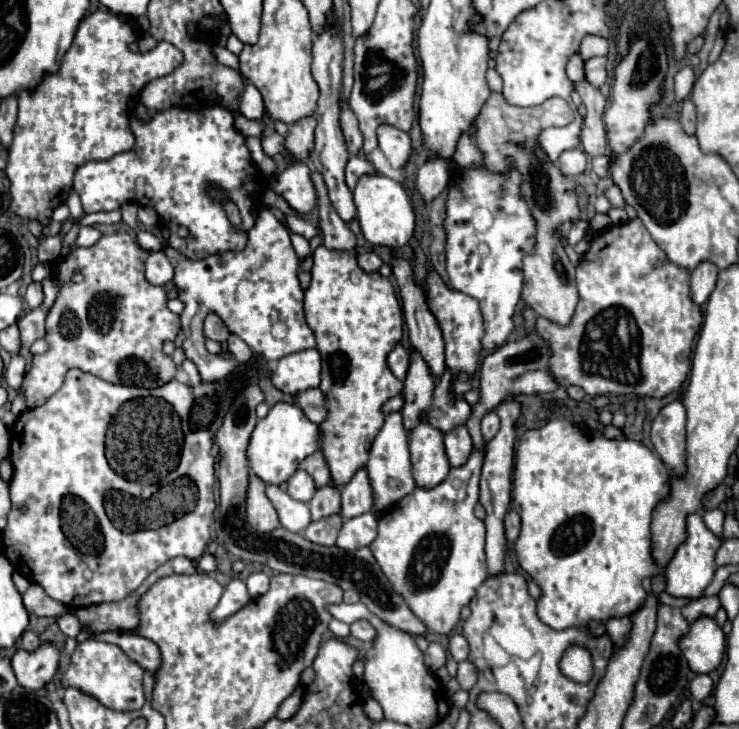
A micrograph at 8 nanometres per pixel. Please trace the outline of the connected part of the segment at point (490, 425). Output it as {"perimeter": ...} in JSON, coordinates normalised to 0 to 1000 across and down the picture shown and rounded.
{"perimeter":[[[662,565],[654,571],[651,576],[651,593],[654,593],[654,604],[662,606],[675,590],[675,571],[670,565]]]}

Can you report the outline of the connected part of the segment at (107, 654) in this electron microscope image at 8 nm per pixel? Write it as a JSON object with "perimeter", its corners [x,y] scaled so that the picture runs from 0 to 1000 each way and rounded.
{"perimeter":[[[120,875],[110,881],[110,900],[96,900],[96,911],[85,925],[83,938],[85,944],[107,944],[110,949],[134,960],[142,971],[172,977],[172,974],[188,974],[196,963],[191,930],[194,930],[194,916],[185,908],[180,908],[161,886]]]}

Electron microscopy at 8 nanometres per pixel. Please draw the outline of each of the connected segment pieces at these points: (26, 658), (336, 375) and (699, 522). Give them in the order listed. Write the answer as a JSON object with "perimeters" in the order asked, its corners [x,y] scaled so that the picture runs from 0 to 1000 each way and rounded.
{"perimeters":[[[[58,883],[42,897],[23,892],[15,900],[15,914],[31,944],[53,947],[72,933],[80,916],[80,892],[72,883]]],[[[432,337],[424,346],[421,379],[421,392],[413,401],[413,439],[429,464],[429,480],[437,494],[432,532],[437,538],[442,560],[442,573],[432,582],[432,617],[437,620],[451,664],[467,667],[470,661],[475,661],[483,645],[497,639],[499,615],[513,595],[513,587],[518,587],[521,576],[516,557],[545,535],[545,524],[537,521],[524,502],[524,486],[540,472],[545,461],[545,428],[540,422],[529,387],[513,373],[494,376],[483,365],[478,346],[445,343],[440,337]]],[[[935,705],[930,711],[930,741],[916,752],[905,776],[894,779],[903,793],[903,815],[919,812],[919,820],[949,820],[954,807],[962,801],[968,787],[968,757],[976,749],[976,741],[957,727],[949,705]]]]}

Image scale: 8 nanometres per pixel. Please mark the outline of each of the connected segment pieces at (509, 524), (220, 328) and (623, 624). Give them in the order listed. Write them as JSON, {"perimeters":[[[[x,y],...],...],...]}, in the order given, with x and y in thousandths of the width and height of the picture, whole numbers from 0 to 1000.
{"perimeters":[[[[689,700],[686,708],[683,708],[683,735],[686,735],[686,743],[697,743],[697,738],[702,735],[702,705],[697,700]]],[[[288,428],[280,431],[275,455],[277,455],[277,464],[286,464],[286,466],[294,466],[294,469],[304,469],[307,461],[313,458],[313,455],[307,453],[307,447],[302,444],[302,439],[299,439],[294,431],[288,431]]],[[[843,845],[843,848],[827,848],[821,853],[821,870],[827,872],[829,883],[840,883],[846,870],[854,861],[854,845]]]]}

